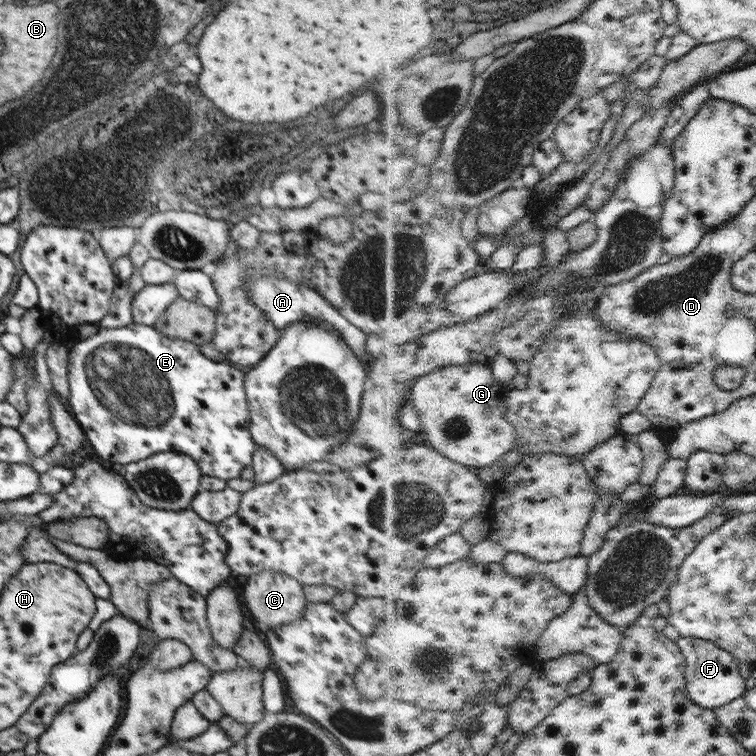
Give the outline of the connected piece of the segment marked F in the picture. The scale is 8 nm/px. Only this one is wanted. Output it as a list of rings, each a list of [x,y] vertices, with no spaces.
[[[682,636],[679,645],[687,655],[689,693],[700,706],[718,709],[746,696],[748,680],[742,676],[739,660],[734,653],[714,641],[696,636]]]

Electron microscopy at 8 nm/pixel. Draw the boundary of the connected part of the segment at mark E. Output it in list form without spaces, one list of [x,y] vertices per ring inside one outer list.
[[[140,323],[128,324],[120,328],[99,328],[98,332],[92,336],[81,339],[68,352],[68,381],[70,388],[70,399],[67,407],[72,413],[73,418],[80,424],[84,431],[86,440],[92,445],[94,452],[102,456],[104,460],[118,462],[118,464],[128,464],[138,462],[139,460],[152,457],[157,453],[171,451],[172,453],[186,454],[192,458],[198,466],[200,472],[206,476],[216,476],[222,480],[228,481],[232,478],[238,478],[246,467],[250,467],[253,461],[253,455],[256,444],[252,441],[250,434],[249,407],[244,389],[245,370],[234,366],[229,362],[214,362],[206,358],[199,350],[199,346],[192,344],[180,338],[168,338],[162,332],[158,332],[153,326]]]

